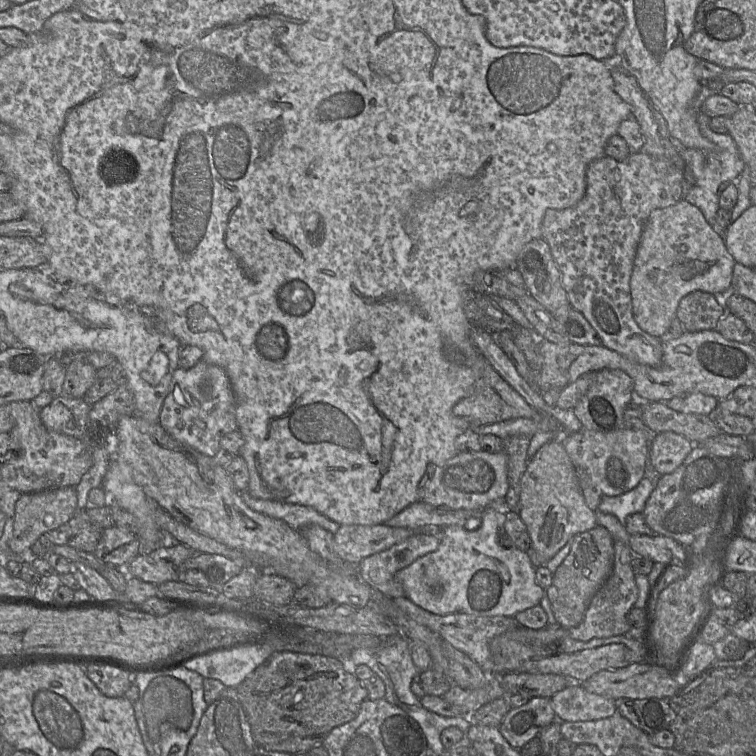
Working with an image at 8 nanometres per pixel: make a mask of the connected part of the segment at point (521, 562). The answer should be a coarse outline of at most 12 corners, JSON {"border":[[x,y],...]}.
{"border":[[505,510],[441,530],[395,575],[437,615],[514,617],[538,605]]}

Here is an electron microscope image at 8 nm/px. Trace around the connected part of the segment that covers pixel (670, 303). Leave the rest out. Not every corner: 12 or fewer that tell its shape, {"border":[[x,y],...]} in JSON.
{"border":[[681,199],[644,224],[635,321],[664,339],[684,296],[731,291],[734,258]]}

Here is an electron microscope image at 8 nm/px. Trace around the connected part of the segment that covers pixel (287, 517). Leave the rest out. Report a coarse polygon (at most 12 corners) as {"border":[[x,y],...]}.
{"border":[[241,496],[250,509],[295,530],[315,524],[335,534],[338,523],[310,506]]}

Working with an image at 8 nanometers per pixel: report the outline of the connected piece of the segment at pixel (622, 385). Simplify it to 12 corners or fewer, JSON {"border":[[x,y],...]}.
{"border":[[602,369],[573,408],[583,428],[628,426],[634,383],[621,369]]}

